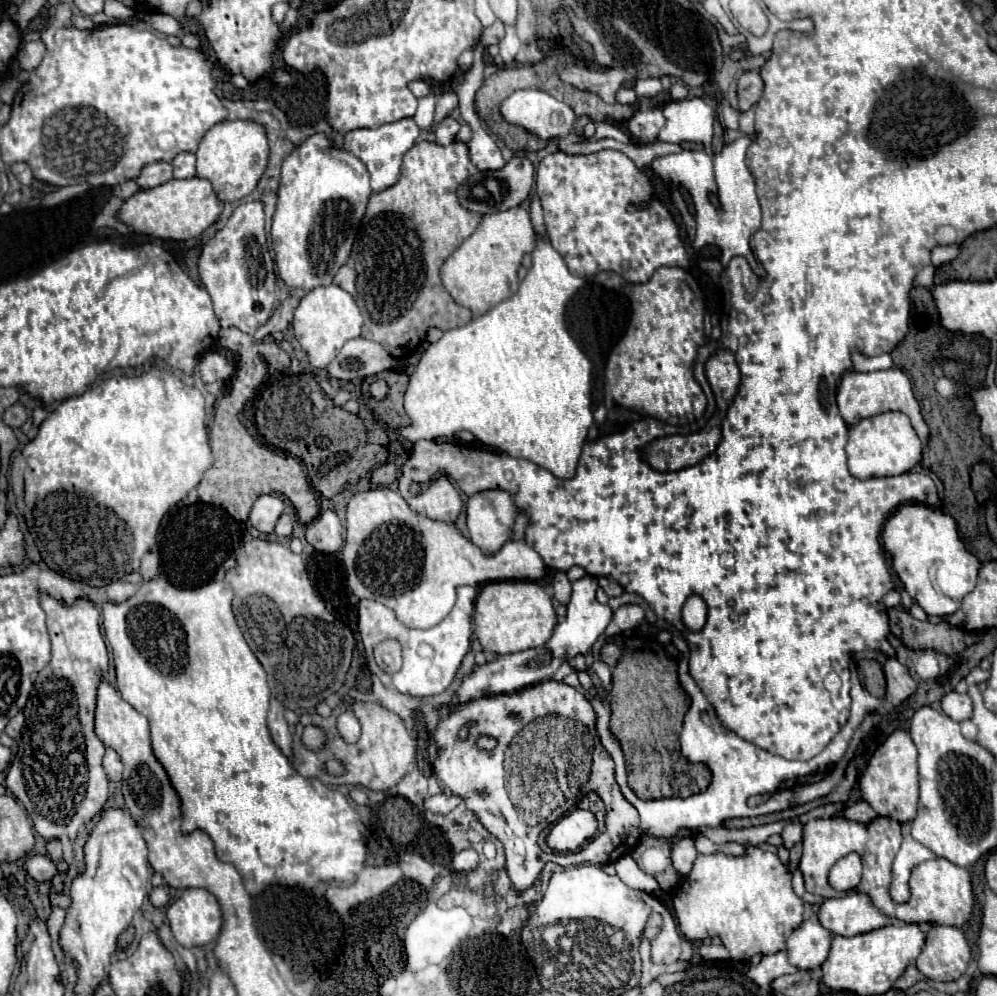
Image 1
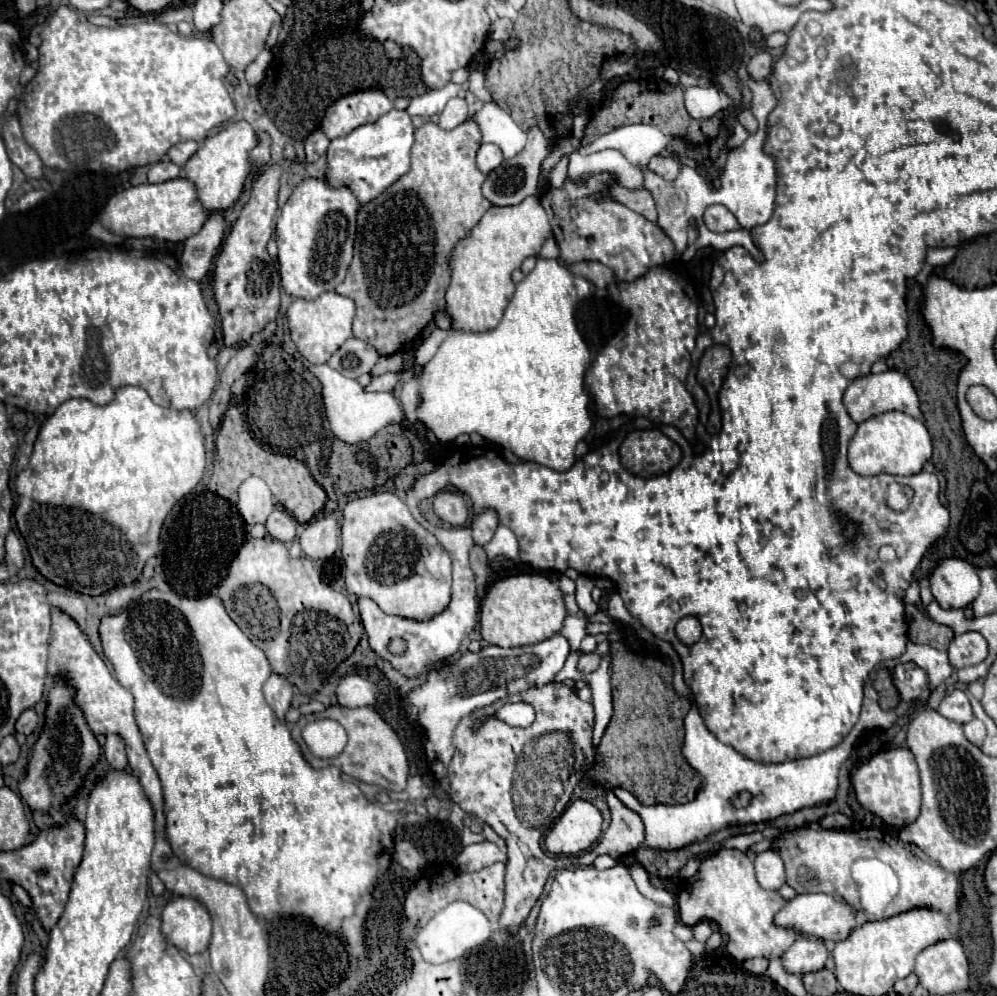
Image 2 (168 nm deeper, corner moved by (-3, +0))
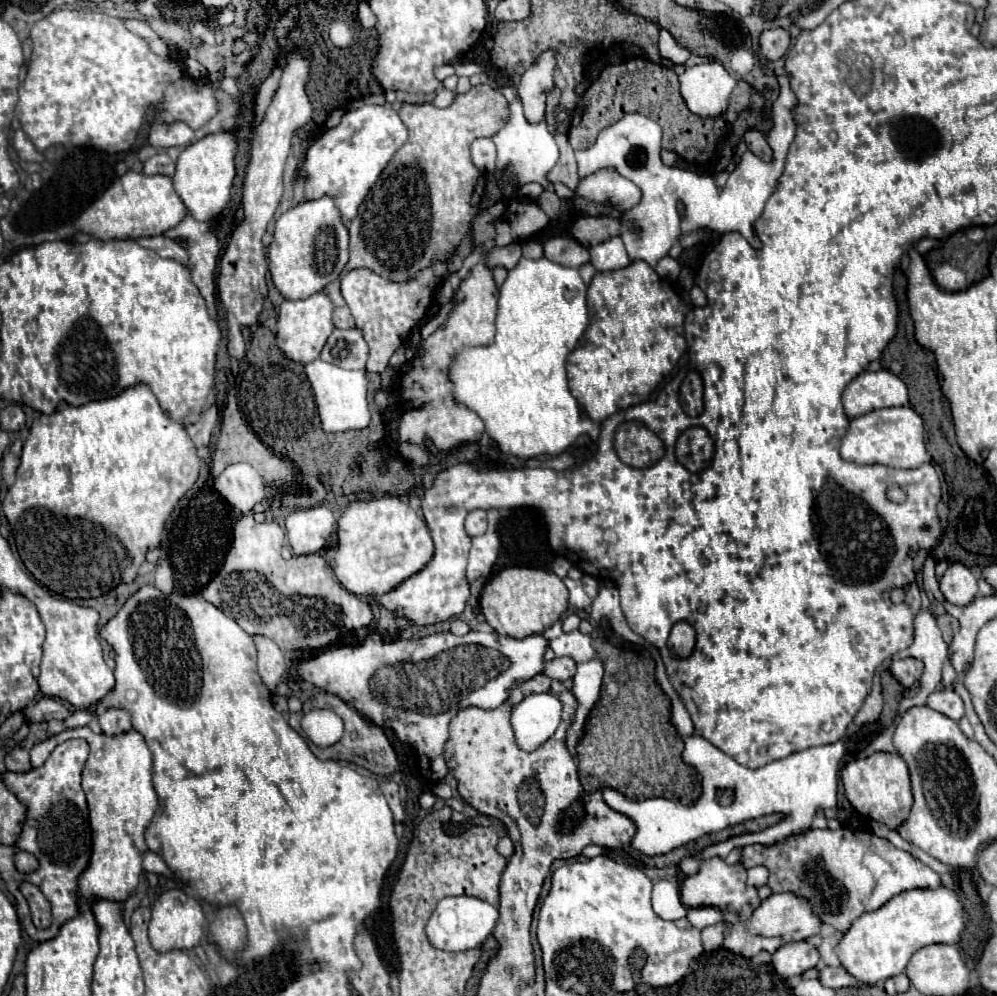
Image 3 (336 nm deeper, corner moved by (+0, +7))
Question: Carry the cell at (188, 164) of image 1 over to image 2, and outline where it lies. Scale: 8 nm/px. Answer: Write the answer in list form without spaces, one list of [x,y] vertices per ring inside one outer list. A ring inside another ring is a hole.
[[[189,140],[189,142],[183,142],[183,144],[175,144],[175,148],[171,148],[171,150],[167,152],[167,156],[169,156],[175,164],[185,166],[185,162],[195,154],[197,148],[199,148],[199,144],[193,142],[193,140]]]

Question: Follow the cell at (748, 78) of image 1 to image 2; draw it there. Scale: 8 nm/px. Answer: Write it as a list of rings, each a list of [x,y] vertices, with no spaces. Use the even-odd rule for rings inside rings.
[[[759,50],[751,62],[749,62],[749,74],[753,80],[767,80],[767,76],[771,74],[771,64],[773,64],[773,56],[767,50]]]

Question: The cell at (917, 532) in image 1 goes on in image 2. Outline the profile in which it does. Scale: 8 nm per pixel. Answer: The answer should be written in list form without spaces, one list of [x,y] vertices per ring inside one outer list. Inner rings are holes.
[[[959,558],[943,560],[931,574],[931,590],[935,600],[943,608],[965,608],[969,606],[981,586],[977,570]]]

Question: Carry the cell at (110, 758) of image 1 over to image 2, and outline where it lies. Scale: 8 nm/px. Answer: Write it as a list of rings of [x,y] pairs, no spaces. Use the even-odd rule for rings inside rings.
[[[107,734],[103,750],[105,750],[105,758],[111,764],[111,768],[123,770],[127,766],[127,752],[125,752],[125,744],[123,744],[121,736]]]

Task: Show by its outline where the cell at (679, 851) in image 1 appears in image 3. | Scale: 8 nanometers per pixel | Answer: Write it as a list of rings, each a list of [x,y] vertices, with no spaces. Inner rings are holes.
[[[684,857],[680,863],[678,863],[678,869],[684,873],[684,875],[692,875],[698,871],[698,865],[700,861],[696,857]]]

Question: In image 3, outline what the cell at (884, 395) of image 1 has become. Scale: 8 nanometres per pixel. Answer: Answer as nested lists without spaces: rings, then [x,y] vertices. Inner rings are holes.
[[[886,369],[862,371],[846,385],[842,401],[846,415],[854,419],[874,409],[908,405],[908,389],[900,377]]]

